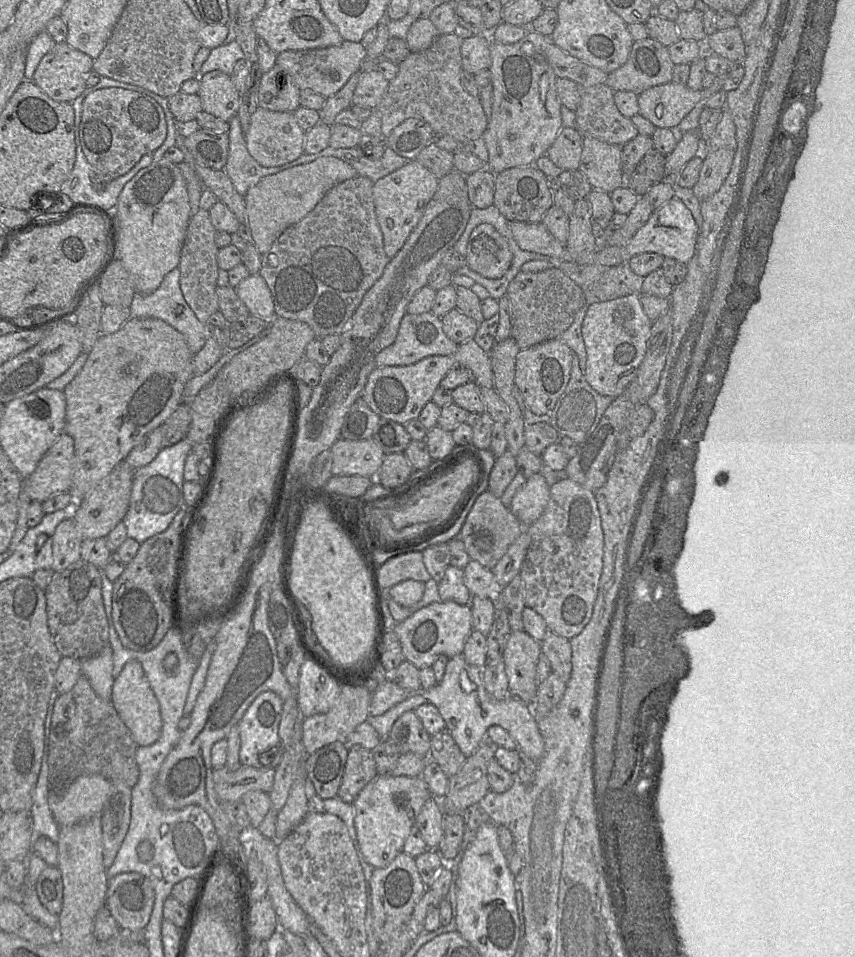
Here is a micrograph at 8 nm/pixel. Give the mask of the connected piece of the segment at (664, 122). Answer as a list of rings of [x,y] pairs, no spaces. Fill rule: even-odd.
[[[669,82],[651,87],[638,95],[639,114],[656,128],[673,128],[703,100],[701,91]]]

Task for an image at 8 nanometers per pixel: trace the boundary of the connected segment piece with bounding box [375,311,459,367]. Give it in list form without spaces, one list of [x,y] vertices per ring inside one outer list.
[[[431,311],[420,314],[406,313],[401,320],[395,341],[376,356],[376,367],[410,365],[431,355],[451,355],[456,352],[458,345],[444,333],[441,317]]]

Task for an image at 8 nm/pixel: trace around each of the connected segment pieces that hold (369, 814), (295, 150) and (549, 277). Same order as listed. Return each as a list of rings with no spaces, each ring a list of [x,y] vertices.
[[[377,775],[361,790],[352,805],[357,841],[367,864],[373,869],[385,868],[403,852],[405,840],[415,826],[419,812],[431,797],[421,776]]]
[[[258,107],[251,117],[244,139],[249,154],[258,164],[276,167],[288,164],[304,153],[305,133],[293,112],[276,112]]]
[[[556,267],[534,273],[520,270],[509,283],[506,295],[511,307],[511,337],[520,349],[548,340],[559,339],[559,335],[569,327],[577,311],[584,305],[583,293],[580,287]]]

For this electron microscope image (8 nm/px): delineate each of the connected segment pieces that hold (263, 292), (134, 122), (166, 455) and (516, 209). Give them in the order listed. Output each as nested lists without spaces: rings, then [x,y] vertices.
[[[259,273],[249,275],[234,288],[251,315],[272,322],[275,318],[272,295]]]
[[[110,87],[90,93],[83,101],[79,137],[90,165],[93,188],[103,191],[108,183],[129,172],[146,154],[152,154],[166,138],[167,125],[160,105],[136,91]]]
[[[185,437],[172,446],[161,448],[150,463],[135,470],[129,506],[122,520],[128,538],[141,544],[163,532],[178,511],[186,506],[183,497],[183,471],[186,457],[191,450],[192,444]]]
[[[535,165],[513,167],[495,174],[494,205],[509,222],[540,223],[553,206],[549,179]]]

